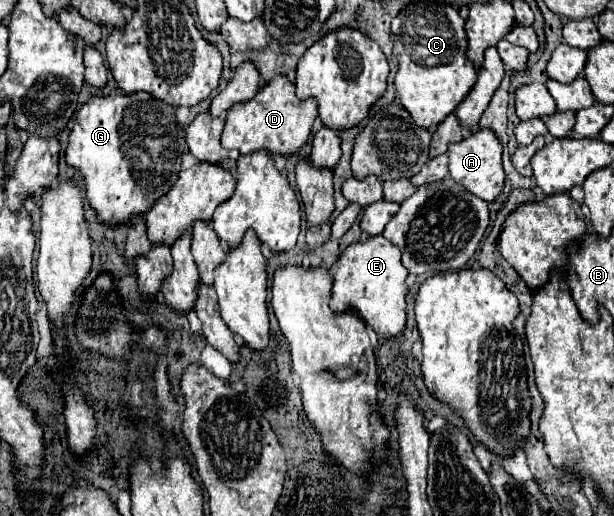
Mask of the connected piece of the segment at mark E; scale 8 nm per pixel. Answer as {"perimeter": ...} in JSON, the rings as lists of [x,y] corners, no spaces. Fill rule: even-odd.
{"perimeter":[[[384,236],[364,238],[344,250],[336,262],[336,278],[332,286],[330,308],[334,312],[356,312],[376,334],[380,342],[400,338],[406,326],[406,268],[400,262],[398,248]]]}

